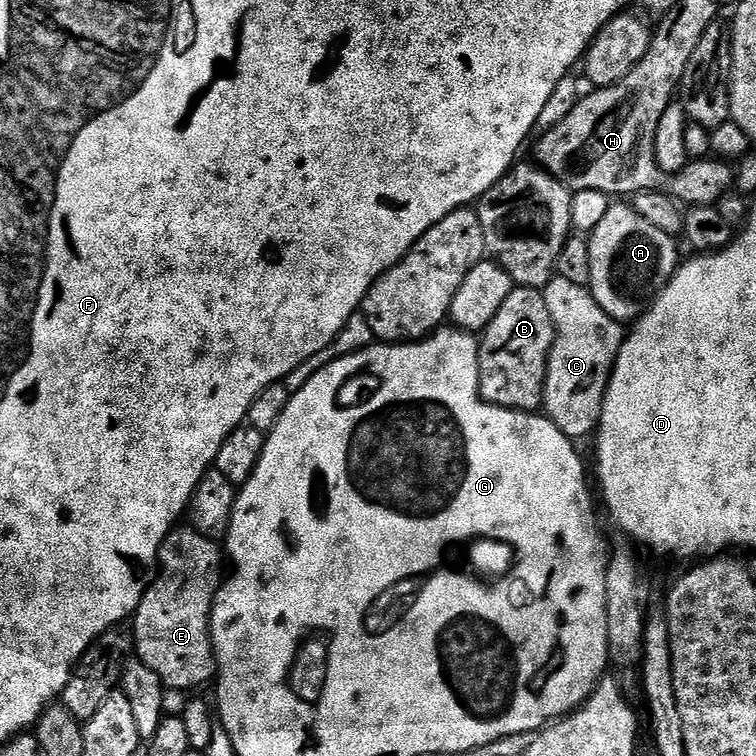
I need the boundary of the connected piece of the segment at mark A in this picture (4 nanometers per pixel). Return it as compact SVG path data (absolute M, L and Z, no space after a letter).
M628 202L609 203L606 218L598 222L587 241L592 297L606 315L617 322L635 321L649 307L658 285L675 274L678 267L677 241L658 230L658 226L650 226Z

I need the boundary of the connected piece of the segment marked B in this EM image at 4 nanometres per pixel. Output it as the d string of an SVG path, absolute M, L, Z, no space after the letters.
M513 287L496 317L479 337L480 399L499 408L536 412L544 399L544 376L556 338L555 323L547 309L545 293L538 288Z

